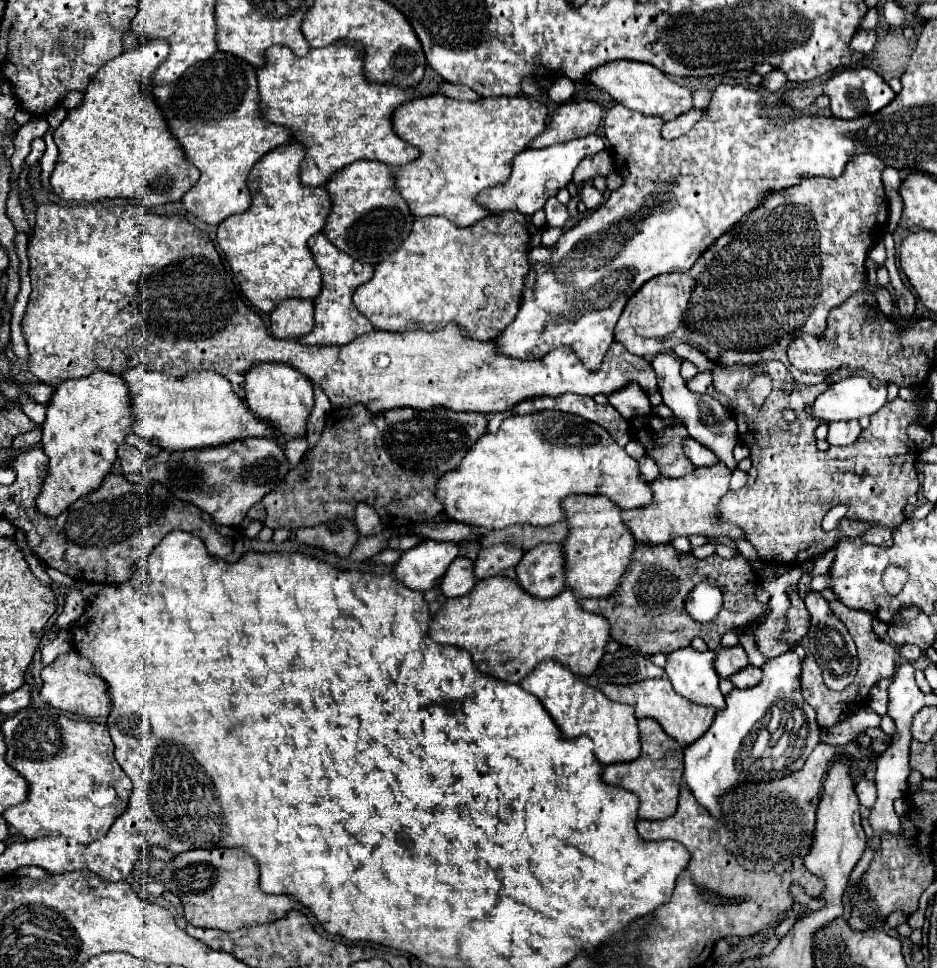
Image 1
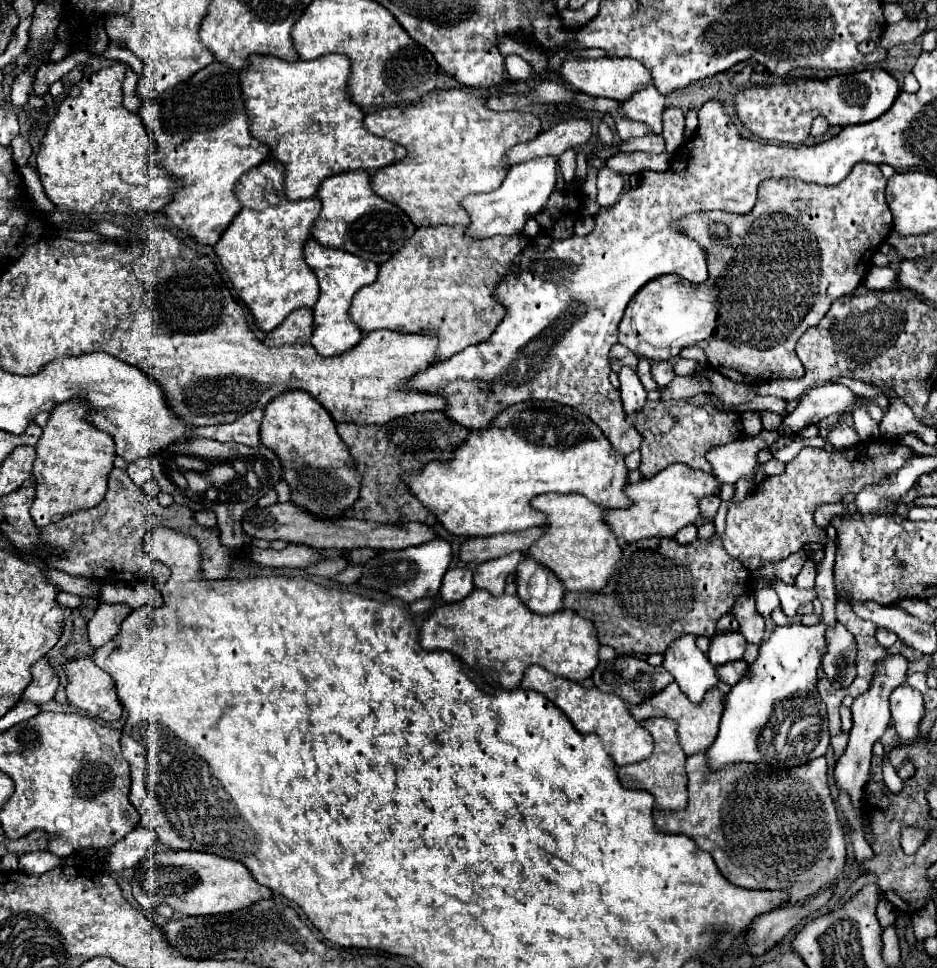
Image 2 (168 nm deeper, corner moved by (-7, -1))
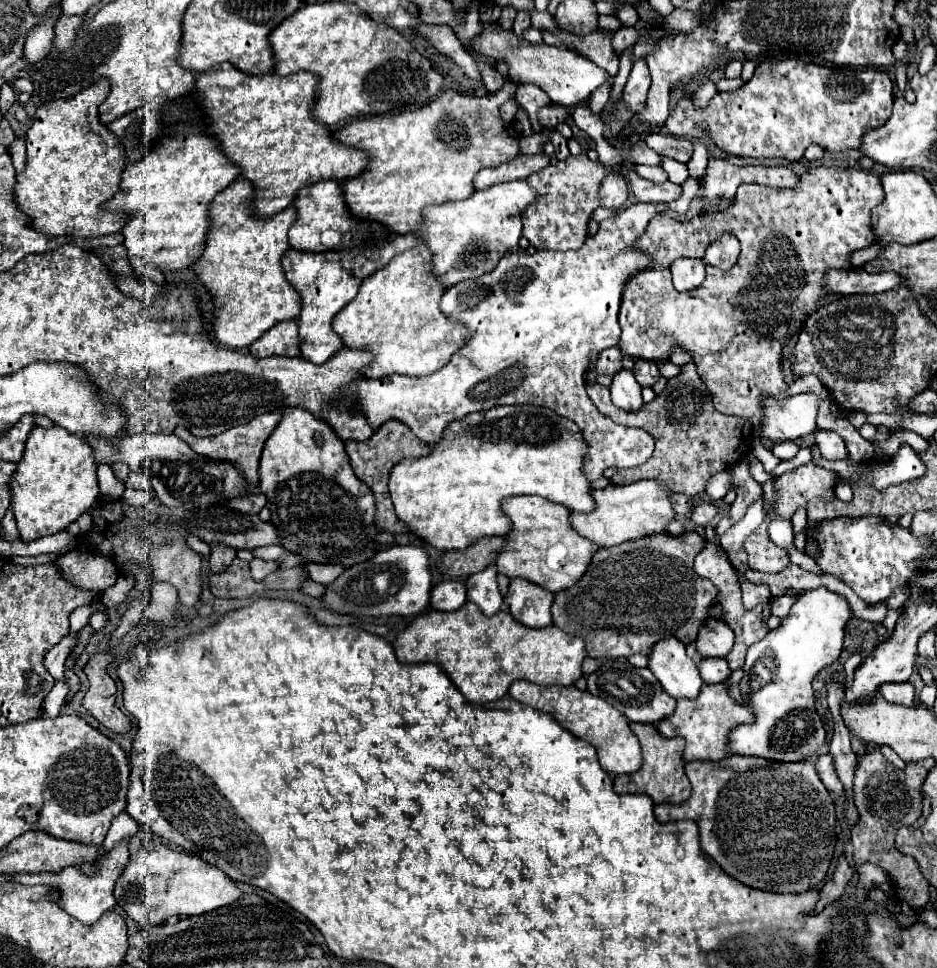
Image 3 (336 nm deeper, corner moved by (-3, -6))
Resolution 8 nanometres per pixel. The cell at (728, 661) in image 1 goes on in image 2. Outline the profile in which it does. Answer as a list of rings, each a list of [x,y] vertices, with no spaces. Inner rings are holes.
[[[738,631],[716,633],[710,643],[708,659],[712,661],[712,665],[718,667],[718,665],[726,665],[742,659],[744,651],[746,651],[746,639]]]

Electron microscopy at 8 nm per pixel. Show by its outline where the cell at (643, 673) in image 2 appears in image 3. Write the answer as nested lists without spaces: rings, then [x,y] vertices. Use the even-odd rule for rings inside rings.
[[[624,664],[624,668],[610,668],[604,666],[588,676],[588,692],[598,694],[616,710],[620,710],[630,722],[650,722],[658,724],[660,720],[668,718],[676,710],[676,698],[668,696],[656,676],[648,668],[634,668]]]

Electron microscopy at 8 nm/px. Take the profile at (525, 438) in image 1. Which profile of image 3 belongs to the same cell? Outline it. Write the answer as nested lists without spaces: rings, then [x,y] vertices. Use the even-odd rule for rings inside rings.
[[[494,406],[450,422],[430,454],[424,458],[404,458],[404,462],[392,468],[388,486],[396,516],[408,526],[410,534],[444,552],[464,550],[482,536],[508,534],[510,520],[500,510],[500,502],[510,496],[536,494],[576,512],[592,512],[594,500],[590,496],[590,482],[582,472],[584,454],[586,444],[580,428],[572,420],[540,406]]]

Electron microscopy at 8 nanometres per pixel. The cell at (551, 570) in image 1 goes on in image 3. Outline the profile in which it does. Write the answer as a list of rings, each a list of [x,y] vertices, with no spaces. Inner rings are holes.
[[[514,578],[510,590],[504,598],[508,612],[528,628],[546,628],[552,624],[552,606],[554,594],[544,590],[538,584],[532,584],[524,578]]]

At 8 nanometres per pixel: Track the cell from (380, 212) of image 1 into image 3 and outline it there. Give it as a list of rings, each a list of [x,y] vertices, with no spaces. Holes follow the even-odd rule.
[[[322,180],[312,186],[304,186],[296,192],[296,222],[288,232],[290,248],[304,252],[326,252],[326,250],[342,250],[342,248],[382,248],[392,234],[378,222],[356,220],[350,216],[348,208],[344,208],[344,192],[338,182]]]

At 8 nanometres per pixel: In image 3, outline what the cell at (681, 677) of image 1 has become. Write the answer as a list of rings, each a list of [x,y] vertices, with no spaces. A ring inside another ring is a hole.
[[[664,638],[652,646],[648,668],[660,680],[662,688],[676,700],[696,698],[702,688],[696,662],[688,658],[684,644],[676,638]]]

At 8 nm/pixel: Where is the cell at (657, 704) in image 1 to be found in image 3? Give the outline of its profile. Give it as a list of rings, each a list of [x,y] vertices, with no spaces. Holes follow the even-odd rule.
[[[704,684],[700,694],[692,700],[678,700],[678,708],[672,718],[666,718],[658,724],[658,732],[666,738],[682,736],[686,740],[684,760],[722,760],[730,756],[728,750],[728,734],[740,724],[752,724],[754,714],[746,708],[736,704],[724,684]]]

